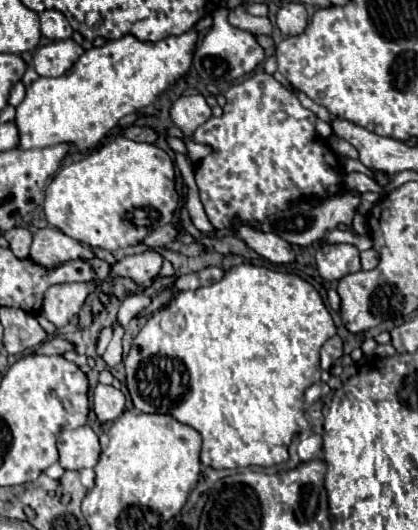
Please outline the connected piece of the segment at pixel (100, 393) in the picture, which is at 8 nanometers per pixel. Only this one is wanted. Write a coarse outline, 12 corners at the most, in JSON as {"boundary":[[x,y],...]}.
{"boundary":[[97,384],[93,410],[97,418],[113,422],[125,408],[121,390]]}

